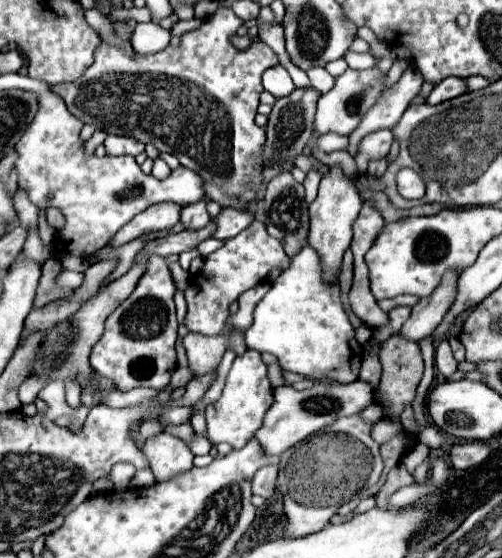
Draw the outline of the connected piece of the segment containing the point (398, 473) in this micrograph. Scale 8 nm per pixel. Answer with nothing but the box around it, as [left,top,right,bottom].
[376,463,416,507]

